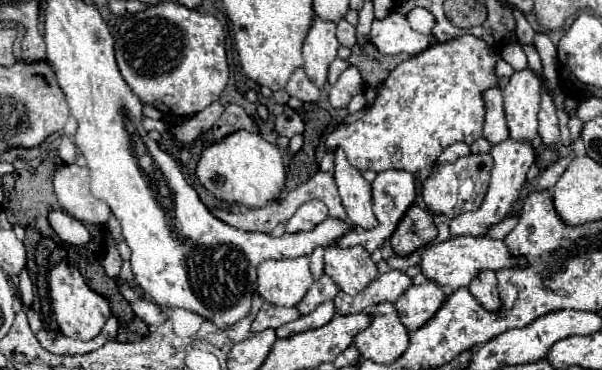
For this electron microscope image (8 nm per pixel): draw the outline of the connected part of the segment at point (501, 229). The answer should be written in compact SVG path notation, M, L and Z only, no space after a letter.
M510 215L510 217L506 217L504 221L500 221L498 225L492 227L488 231L488 237L492 237L492 239L504 239L514 229L516 223L518 223L518 215Z

